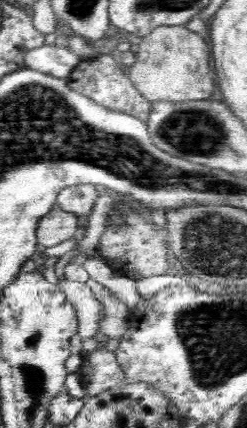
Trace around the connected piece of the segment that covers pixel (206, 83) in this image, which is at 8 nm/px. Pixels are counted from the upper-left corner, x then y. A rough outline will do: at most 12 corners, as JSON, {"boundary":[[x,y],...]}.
{"boundary":[[157,26],[125,68],[151,103],[211,98],[206,39]]}

